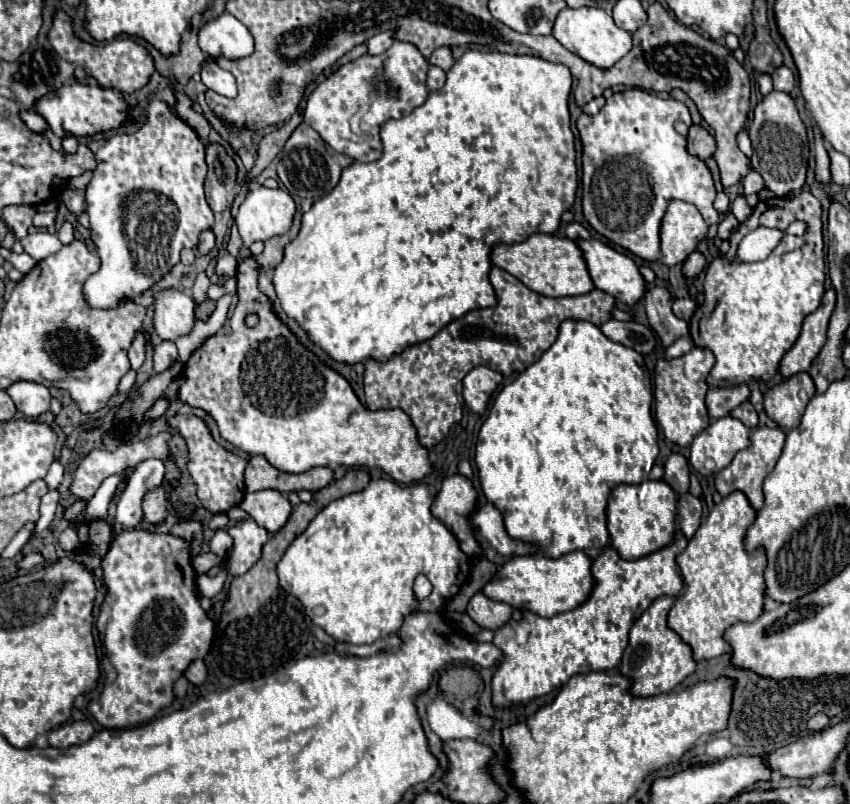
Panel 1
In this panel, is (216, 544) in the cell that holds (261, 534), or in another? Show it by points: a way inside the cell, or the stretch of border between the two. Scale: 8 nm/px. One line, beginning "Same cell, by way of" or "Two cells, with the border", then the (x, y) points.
Two cells, with the border (223, 561), (228, 557), (228, 554), (231, 552), (231, 549), (233, 548), (233, 538), (227, 533), (226, 529)

